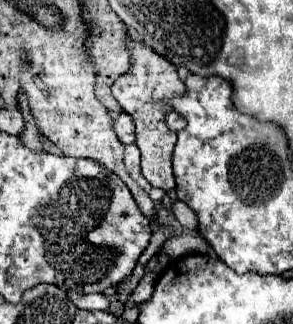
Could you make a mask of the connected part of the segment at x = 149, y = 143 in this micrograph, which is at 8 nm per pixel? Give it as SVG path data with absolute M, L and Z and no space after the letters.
M132 40L132 66L130 70L118 78L112 84L112 96L118 100L118 104L128 112L136 126L136 144L142 152L142 174L144 178L162 190L174 188L174 176L172 176L172 150L176 144L176 132L168 130L164 124L166 112L170 110L168 100L174 94L182 94L184 82L176 74L176 66L166 62L166 58L158 56L154 50L146 48L142 42Z

